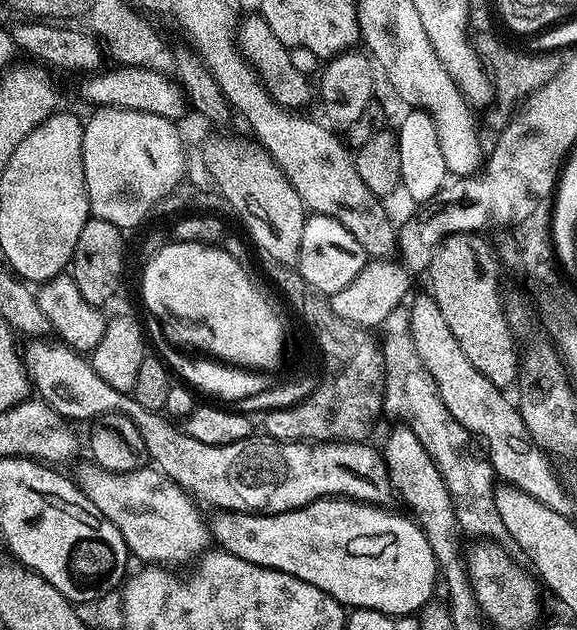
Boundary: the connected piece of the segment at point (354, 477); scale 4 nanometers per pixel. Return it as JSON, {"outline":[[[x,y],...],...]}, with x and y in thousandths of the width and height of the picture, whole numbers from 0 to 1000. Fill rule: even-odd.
{"outline":[[[54,540],[45,544],[43,554],[38,557],[40,579],[47,583],[47,597],[54,602],[54,610],[59,624],[66,627],[73,637],[85,640],[85,643],[99,652],[109,663],[128,667],[128,663],[153,663],[163,667],[177,660],[177,657],[215,657],[224,660],[224,667],[231,667],[231,673],[237,673],[237,686],[244,686],[244,698],[251,698],[251,711],[255,713],[255,725],[282,752],[288,752],[296,763],[305,765],[314,776],[322,778],[329,786],[340,792],[348,790],[352,795],[360,797],[362,802],[373,803],[366,806],[378,806],[380,810],[411,810],[418,816],[485,816],[487,813],[501,813],[503,810],[518,810],[525,803],[534,803],[539,797],[551,797],[553,792],[568,787],[582,790],[605,790],[617,797],[634,797],[646,803],[659,806],[672,802],[671,795],[681,790],[681,770],[678,767],[678,756],[671,748],[671,738],[664,735],[662,719],[655,713],[650,714],[643,705],[636,702],[489,702],[478,695],[464,695],[461,692],[437,692],[425,698],[411,698],[404,705],[390,705],[378,708],[376,705],[348,705],[348,698],[334,698],[334,692],[324,689],[322,681],[312,679],[310,683],[302,668],[291,663],[288,656],[274,651],[253,651],[244,648],[244,641],[237,641],[237,635],[227,625],[211,625],[203,622],[203,616],[189,616],[189,610],[182,610],[182,603],[175,603],[175,597],[168,597],[168,590],[158,583],[156,573],[139,557],[127,556],[120,549],[104,546],[95,540]]]}

